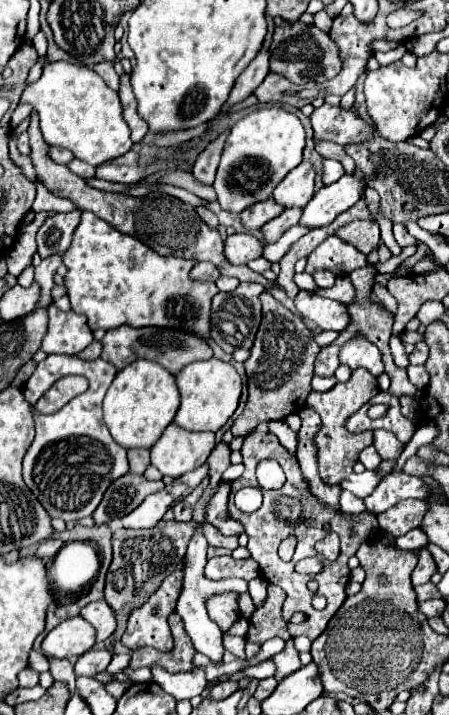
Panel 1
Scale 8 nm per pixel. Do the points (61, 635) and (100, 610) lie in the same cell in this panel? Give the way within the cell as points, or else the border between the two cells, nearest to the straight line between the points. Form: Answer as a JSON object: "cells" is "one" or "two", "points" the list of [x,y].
{"cells":"two","points":[[80,615],[82,615],[82,618],[85,618],[96,629],[97,645]]}

